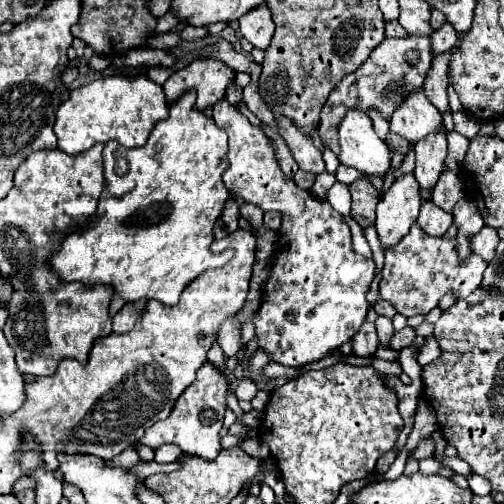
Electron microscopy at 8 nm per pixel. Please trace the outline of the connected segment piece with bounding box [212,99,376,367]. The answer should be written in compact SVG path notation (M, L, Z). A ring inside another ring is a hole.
M226 99L218 101L212 108L212 118L216 125L228 133L228 169L224 171L222 179L230 193L240 195L246 203L260 207L262 211L278 211L282 215L280 227L280 241L278 241L278 255L276 265L272 269L270 279L262 289L262 305L256 319L256 335L260 335L260 349L270 349L274 361L290 367L306 365L312 361L322 359L328 351L340 347L358 333L360 325L366 321L370 311L370 303L366 299L370 291L370 283L376 275L376 263L366 259L352 249L350 227L346 225L344 217L334 211L328 201L316 199L310 191L300 189L290 177L286 177L280 165L274 159L272 147L266 141L266 135L260 127L254 127L236 107L232 107Z

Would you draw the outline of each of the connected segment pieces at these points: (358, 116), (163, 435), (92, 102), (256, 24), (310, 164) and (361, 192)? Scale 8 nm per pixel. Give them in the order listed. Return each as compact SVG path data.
M350 111L344 117L338 143L340 163L358 169L362 175L384 175L390 169L390 149L378 139L372 119L362 111Z
M206 361L198 373L196 373L196 381L178 397L178 401L174 403L172 413L164 419L154 423L148 433L144 433L144 437L140 439L140 443L158 449L164 443L174 443L178 445L184 453L192 453L192 455L200 455L204 459L212 459L220 453L220 429L222 429L222 421L224 421L224 411L226 411L226 393L228 393L228 377L224 377L224 373L212 365L210 361Z
M114 75L82 85L70 93L70 97L56 111L54 133L58 137L58 149L76 155L90 149L94 143L106 143L110 139L118 141L122 147L142 147L152 131L152 127L168 117L168 103L164 99L162 87L150 81L146 75Z
M260 7L254 9L254 13L246 13L240 19L240 33L254 45L260 49L266 49L270 45L270 39L274 35L274 21L270 15L268 7Z
M278 117L278 125L280 125L280 135L284 137L288 149L292 151L298 167L306 173L312 173L312 175L320 175L326 171L324 167L324 159L320 155L320 151L314 147L312 139L308 135L302 135L294 125L292 121L284 119L284 117Z
M354 181L350 185L352 193L352 217L358 225L372 225L374 223L374 209L380 201L378 191L368 181Z

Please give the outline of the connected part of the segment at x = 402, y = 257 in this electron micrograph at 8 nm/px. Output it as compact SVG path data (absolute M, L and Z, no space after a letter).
M414 223L408 235L386 251L386 263L380 279L380 297L392 303L394 309L406 317L426 315L448 291L454 291L456 297L468 297L482 283L482 273L486 271L488 263L476 259L476 255L472 255L466 263L460 263L454 247L456 241L430 237L418 223Z

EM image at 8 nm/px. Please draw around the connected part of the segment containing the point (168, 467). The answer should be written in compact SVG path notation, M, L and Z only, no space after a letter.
M152 460L150 462L141 461L135 467L130 468L130 473L138 475L138 477L146 478L156 473L169 473L180 468L180 461L177 460L173 463L160 464Z

